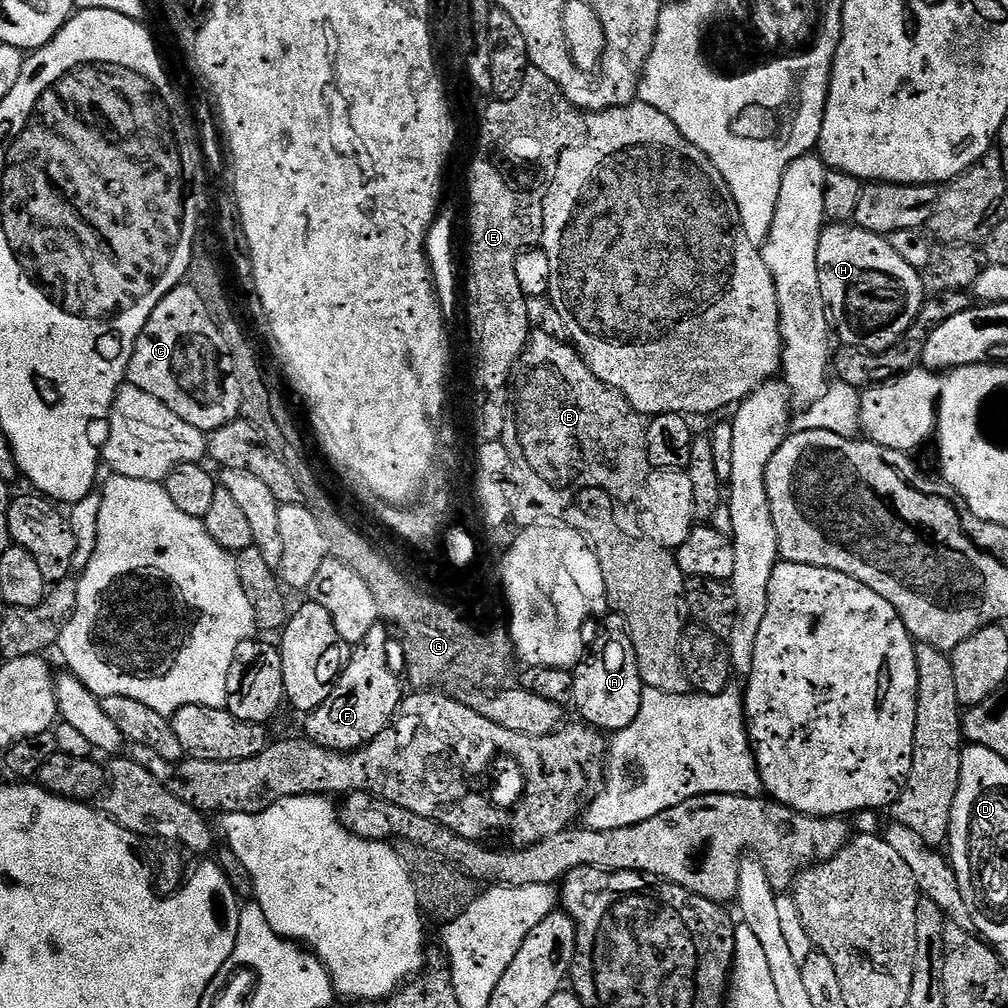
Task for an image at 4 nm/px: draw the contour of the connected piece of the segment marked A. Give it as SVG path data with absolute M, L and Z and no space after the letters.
M615 622L609 628L604 628L596 636L596 641L591 641L590 647L585 651L584 657L576 665L572 672L574 678L574 698L571 707L576 708L576 712L583 723L599 730L604 734L615 734L634 722L638 718L638 710L642 706L642 694L645 686L642 678L638 674L638 662L634 654L632 639L629 638L623 623Z

